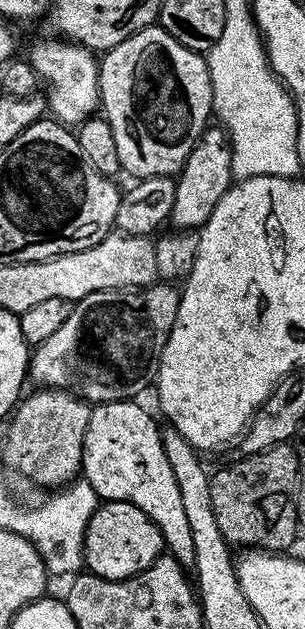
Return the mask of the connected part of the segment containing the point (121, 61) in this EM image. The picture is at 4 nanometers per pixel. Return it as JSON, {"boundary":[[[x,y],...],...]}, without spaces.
{"boundary":[[[153,25],[142,28],[138,33],[126,37],[126,41],[122,41],[118,45],[114,45],[109,51],[103,52],[98,66],[100,68],[100,107],[102,108],[103,118],[107,119],[110,129],[114,133],[114,146],[118,148],[118,161],[121,168],[125,172],[129,171],[130,174],[136,175],[135,178],[137,180],[158,178],[160,176],[179,176],[180,171],[184,167],[186,157],[190,157],[190,153],[200,141],[201,133],[209,126],[210,120],[214,115],[212,82],[210,81],[210,73],[208,72],[207,58],[201,52],[191,51],[189,47],[182,45],[169,31],[164,30],[163,27]]]}

